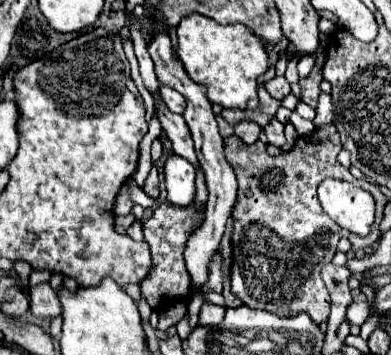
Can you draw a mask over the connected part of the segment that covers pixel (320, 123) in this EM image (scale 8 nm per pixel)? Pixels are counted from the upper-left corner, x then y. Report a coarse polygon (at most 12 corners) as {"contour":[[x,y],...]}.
{"contour":[[320,93],[316,107],[316,129],[334,119],[330,95]]}

